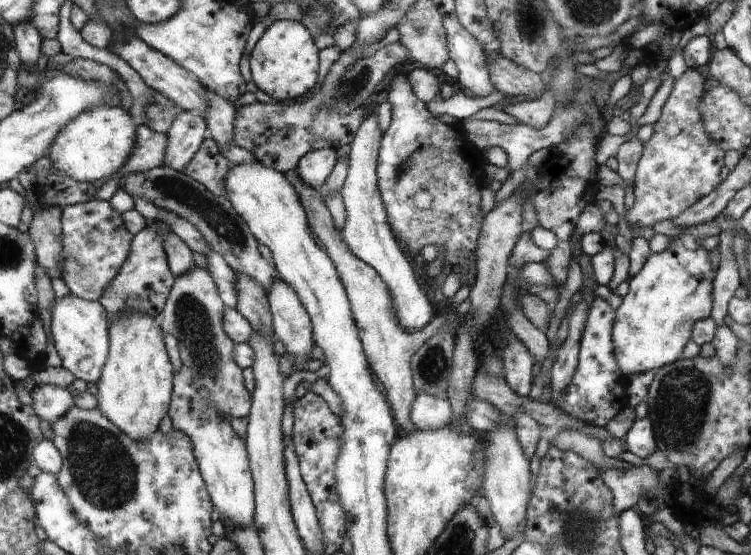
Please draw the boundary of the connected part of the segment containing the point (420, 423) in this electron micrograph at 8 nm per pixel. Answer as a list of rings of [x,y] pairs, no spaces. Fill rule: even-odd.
[[[418,393],[415,396],[411,419],[420,431],[443,429],[454,421],[454,409],[446,397]]]

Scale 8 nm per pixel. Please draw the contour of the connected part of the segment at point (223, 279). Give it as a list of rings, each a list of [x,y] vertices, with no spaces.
[[[210,249],[205,256],[206,260],[208,260],[206,262],[207,271],[214,277],[223,303],[234,308],[237,303],[235,272],[228,266],[223,256],[214,249]]]

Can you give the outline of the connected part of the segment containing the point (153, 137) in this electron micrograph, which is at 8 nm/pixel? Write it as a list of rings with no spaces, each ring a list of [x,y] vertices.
[[[140,125],[134,151],[118,174],[124,177],[159,167],[162,165],[167,142],[167,135],[154,132],[148,125]]]

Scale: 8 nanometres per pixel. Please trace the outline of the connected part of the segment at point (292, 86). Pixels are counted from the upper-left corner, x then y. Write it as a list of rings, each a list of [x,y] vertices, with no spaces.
[[[275,20],[255,44],[250,58],[254,84],[278,103],[295,102],[318,84],[318,48],[300,21]]]

